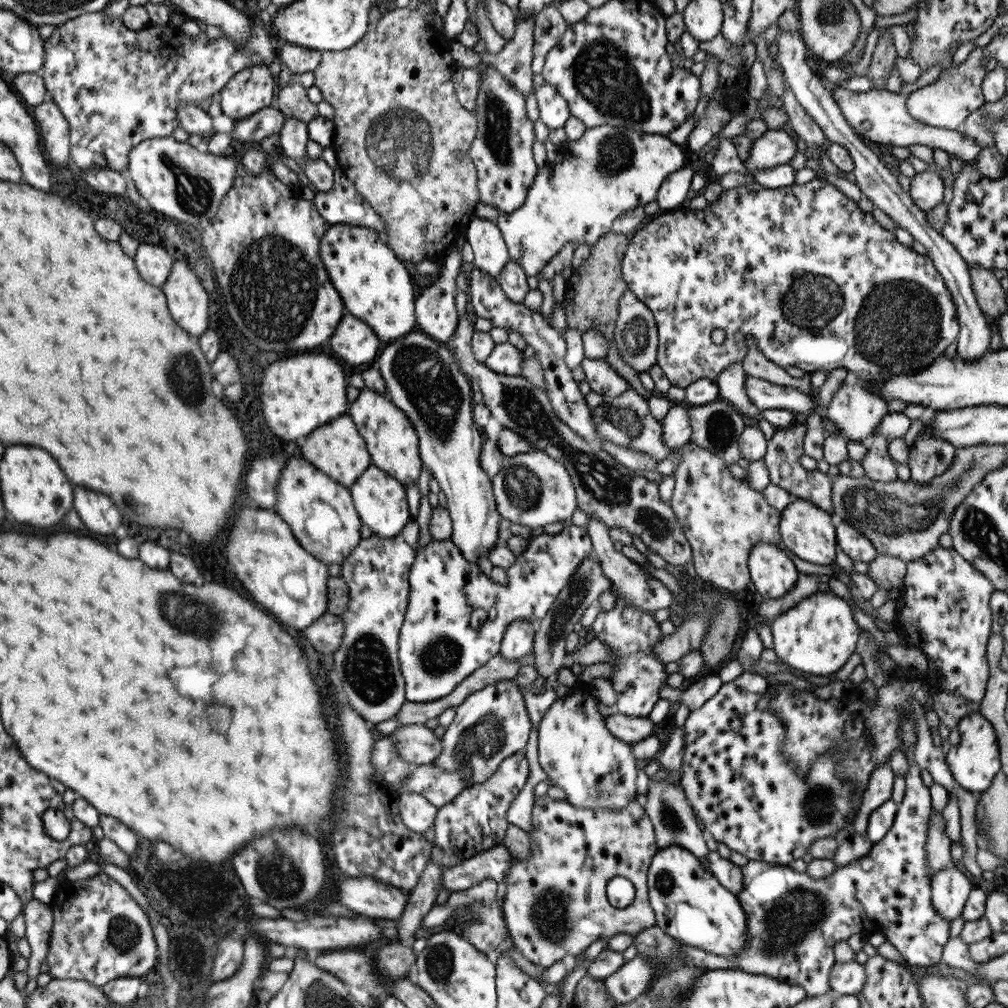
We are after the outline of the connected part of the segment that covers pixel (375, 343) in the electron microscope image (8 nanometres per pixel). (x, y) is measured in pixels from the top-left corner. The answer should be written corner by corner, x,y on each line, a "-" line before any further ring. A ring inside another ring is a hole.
347,312
339,319
329,337
329,350
353,366
371,364
382,346
370,326

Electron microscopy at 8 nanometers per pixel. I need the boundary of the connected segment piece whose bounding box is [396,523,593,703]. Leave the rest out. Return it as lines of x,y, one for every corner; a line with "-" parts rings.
565,524
553,535
540,532
531,538
519,558
505,569
507,584
495,584
481,573
476,563
462,558
460,550
448,540
432,540
416,549
416,555
409,569
409,596
402,625
398,633
398,658
401,676
404,680
404,697
410,703
428,703
447,696
466,676
483,666
488,658
498,654
504,630
514,620
528,620
535,623
549,610
559,591
569,581
571,573
584,556
593,553
592,542
586,527

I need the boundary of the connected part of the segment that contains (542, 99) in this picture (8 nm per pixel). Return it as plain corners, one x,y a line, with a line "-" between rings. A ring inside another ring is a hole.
543,83
543,86
533,92
539,121
549,130
563,128
571,116
566,101
547,83

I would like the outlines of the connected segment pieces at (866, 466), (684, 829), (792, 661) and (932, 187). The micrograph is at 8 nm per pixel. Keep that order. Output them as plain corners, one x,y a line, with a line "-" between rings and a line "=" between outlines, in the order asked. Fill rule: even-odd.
873,436
868,441
866,453
858,460
865,477
884,483
896,479
895,465
891,462
887,445
888,441
882,436
=
649,779
647,794
641,799
641,803
651,821
658,849
676,844
675,846
681,846
697,858
707,857
708,850
702,837
704,832
679,786
665,783
664,780
655,782
=
815,592
807,598
803,598
799,604
789,608
787,612
777,616
773,622
767,624
773,637
773,648
771,656
781,659
791,669
801,675
811,677
813,680
822,680
825,676
830,679
845,664
845,661
857,648
857,640
860,636
860,628
853,621
850,604
841,600
836,595
828,592
=
933,170
915,174
910,179
908,195
919,210
928,211
941,203
943,198
943,181

